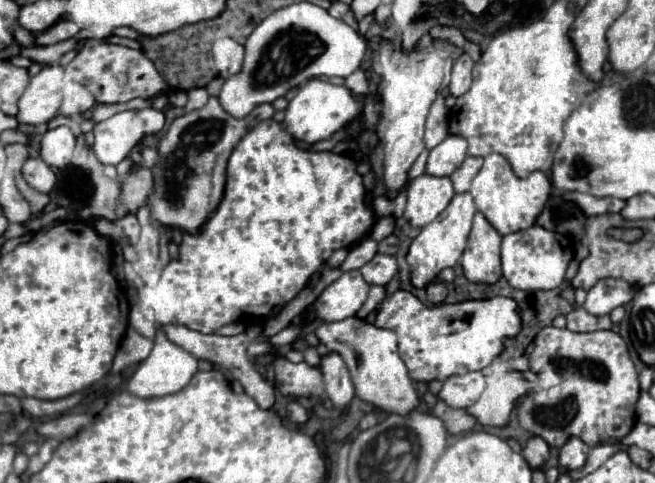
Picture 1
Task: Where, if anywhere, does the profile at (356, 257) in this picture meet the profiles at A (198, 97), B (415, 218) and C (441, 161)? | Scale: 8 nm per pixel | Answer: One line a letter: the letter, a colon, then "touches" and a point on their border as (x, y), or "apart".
A: apart
B: apart
C: apart

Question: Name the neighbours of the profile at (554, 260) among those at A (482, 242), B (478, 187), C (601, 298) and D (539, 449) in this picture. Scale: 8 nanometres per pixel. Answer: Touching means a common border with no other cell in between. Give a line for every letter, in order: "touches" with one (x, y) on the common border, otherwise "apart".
A: touches (500, 256)
B: touches (519, 230)
C: apart
D: apart

